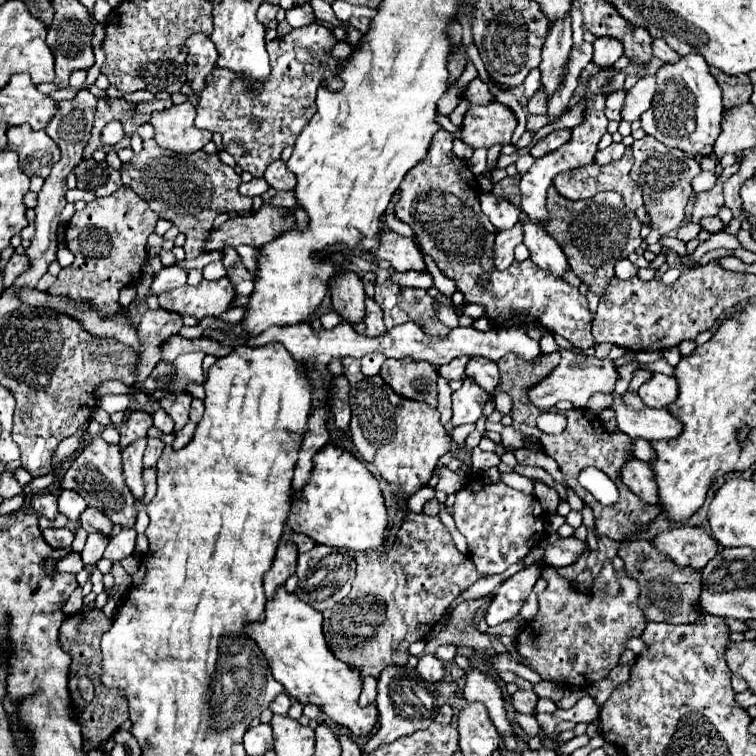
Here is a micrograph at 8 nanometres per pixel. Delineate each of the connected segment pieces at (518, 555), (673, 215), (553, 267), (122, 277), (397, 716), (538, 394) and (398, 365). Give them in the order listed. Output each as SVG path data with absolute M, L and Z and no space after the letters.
M480 475L456 493L452 517L458 531L468 541L468 551L472 555L470 559L474 561L480 575L502 573L510 565L522 561L528 551L540 543L546 525L546 511L542 509L536 495L516 491L504 481L486 481Z
M646 135L632 145L634 151L634 165L630 171L630 179L642 189L644 193L644 207L650 215L650 225L660 235L668 235L682 225L686 219L684 209L688 205L688 197L692 195L692 179L702 171L698 161L690 155L684 155L680 149L670 149L662 145L652 135Z
M524 213L520 215L520 221L524 221L524 245L530 251L530 259L544 271L550 271L552 275L562 279L570 271L570 267L558 243Z
M120 187L108 197L96 197L82 211L76 211L66 229L66 247L74 253L74 263L62 269L48 289L50 295L68 295L70 299L90 301L102 315L114 315L120 311L118 291L124 285L138 283L142 279L142 267L146 261L146 239L154 233L158 215L132 191Z
M408 667L384 669L380 675L380 681L378 681L378 699L376 699L378 727L362 751L372 753L382 743L388 745L398 737L412 735L414 731L428 727L444 703L450 703L450 705L454 703L454 693L456 693L454 683L446 683L446 681L428 683L428 681L420 679L420 675L416 675L416 669L408 669Z
M562 349L562 361L558 363L558 367L552 371L552 375L544 377L544 381L536 383L536 387L528 389L528 399L540 409L550 409L562 399L570 401L574 407L586 407L588 399L594 393L612 393L614 383L616 383L616 367L612 359L608 357L598 359L594 355L578 355L578 353Z
M386 361L380 369L382 379L408 399L426 401L436 407L436 367L424 361Z

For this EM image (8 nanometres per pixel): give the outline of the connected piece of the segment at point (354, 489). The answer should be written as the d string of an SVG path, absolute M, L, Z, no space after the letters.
M332 443L324 445L314 459L314 475L292 503L290 529L312 537L316 543L348 551L380 549L388 531L388 511L378 479L352 453Z

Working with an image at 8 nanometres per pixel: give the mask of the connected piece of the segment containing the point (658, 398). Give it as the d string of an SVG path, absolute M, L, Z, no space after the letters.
M654 373L638 393L648 407L668 407L678 397L678 383L676 377Z

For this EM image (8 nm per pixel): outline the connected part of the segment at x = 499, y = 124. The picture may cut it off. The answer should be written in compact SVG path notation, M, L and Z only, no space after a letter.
M492 101L488 105L470 105L470 109L464 115L462 121L462 141L472 147L472 149L480 149L480 147L492 147L496 143L510 143L510 137L516 129L518 121L514 111L508 105L502 105L498 101Z

